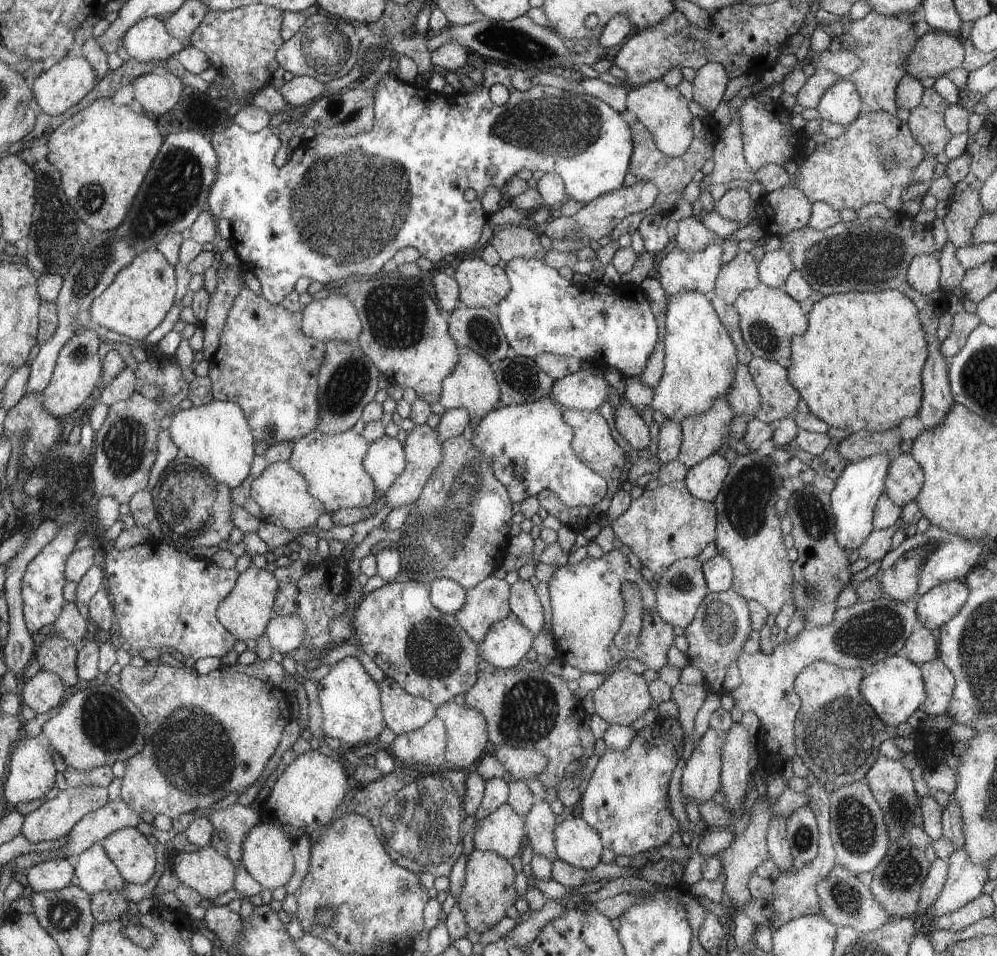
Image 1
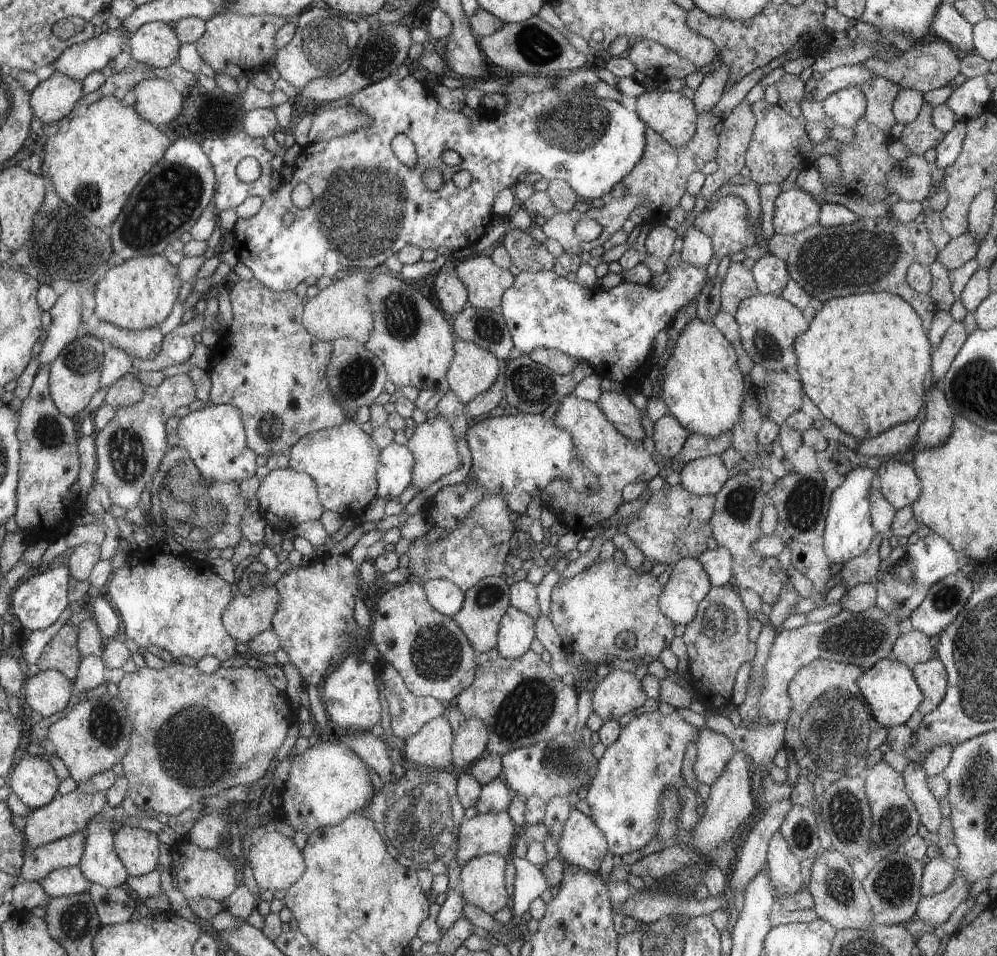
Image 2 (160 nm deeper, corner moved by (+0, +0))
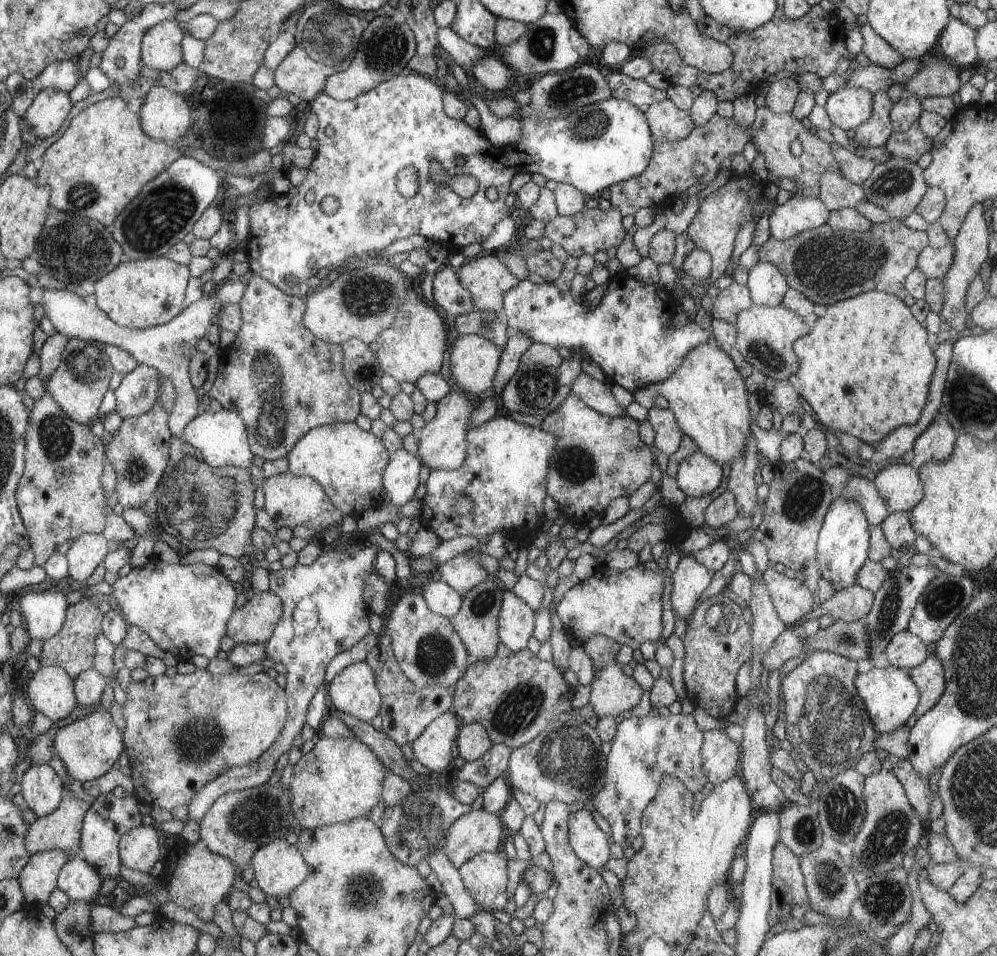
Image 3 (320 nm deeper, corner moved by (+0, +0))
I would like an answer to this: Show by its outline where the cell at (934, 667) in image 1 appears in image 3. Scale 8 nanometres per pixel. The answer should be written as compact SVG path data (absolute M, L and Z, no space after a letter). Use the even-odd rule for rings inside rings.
M929 655L919 666L910 669L908 675L920 692L920 702L914 716L921 718L934 708L944 695L946 687L944 668L935 655Z

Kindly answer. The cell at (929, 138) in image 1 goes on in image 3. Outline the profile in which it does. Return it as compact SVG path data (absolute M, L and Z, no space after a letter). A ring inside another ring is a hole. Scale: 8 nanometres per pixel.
M914 122L906 132L894 131L885 146L890 155L917 162L932 149L933 141L920 130L919 123Z

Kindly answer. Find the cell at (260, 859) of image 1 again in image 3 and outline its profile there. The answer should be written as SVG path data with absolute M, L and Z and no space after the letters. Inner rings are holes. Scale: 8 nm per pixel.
M284 838L269 842L253 855L252 870L258 888L276 899L289 897L309 877L309 866L298 847Z

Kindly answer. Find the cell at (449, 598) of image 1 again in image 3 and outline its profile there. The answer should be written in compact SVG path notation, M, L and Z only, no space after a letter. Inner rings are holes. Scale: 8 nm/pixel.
M440 578L426 581L420 592L438 615L450 619L461 611L464 596Z

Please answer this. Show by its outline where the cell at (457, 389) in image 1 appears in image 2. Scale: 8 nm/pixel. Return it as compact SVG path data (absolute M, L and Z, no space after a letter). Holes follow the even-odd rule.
M458 339L455 346L456 356L449 367L449 384L450 392L456 394L456 398L466 404L473 401L486 390L490 390L497 384L498 377L501 376L502 361L496 355L484 350L481 346L475 345L474 342Z

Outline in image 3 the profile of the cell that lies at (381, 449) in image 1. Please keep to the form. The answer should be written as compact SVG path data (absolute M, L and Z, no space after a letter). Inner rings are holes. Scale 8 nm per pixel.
M404 448L396 450L390 458L390 465L384 471L386 496L392 505L402 507L414 498L416 488L420 486L420 460Z

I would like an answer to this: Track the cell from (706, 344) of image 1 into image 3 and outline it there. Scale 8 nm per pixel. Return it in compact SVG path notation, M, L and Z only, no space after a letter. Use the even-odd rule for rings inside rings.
M704 342L697 349L690 350L673 377L658 386L658 393L670 403L669 410L673 411L682 431L696 443L701 454L709 455L722 465L732 465L732 462L740 460L742 454L745 454L750 435L750 412L746 398L748 394L744 378L738 373L734 360L721 347Z

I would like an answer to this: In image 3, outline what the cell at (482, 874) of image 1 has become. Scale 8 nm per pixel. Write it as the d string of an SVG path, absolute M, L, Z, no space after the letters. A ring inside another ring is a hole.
M481 853L459 869L465 888L484 911L502 911L508 886L508 866L500 853Z

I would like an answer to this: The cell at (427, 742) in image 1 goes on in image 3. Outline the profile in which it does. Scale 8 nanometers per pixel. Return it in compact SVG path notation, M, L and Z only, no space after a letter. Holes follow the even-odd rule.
M442 714L425 730L425 733L412 742L414 759L426 767L433 776L452 762L452 752L456 744L456 732L458 732L460 720L450 714Z

